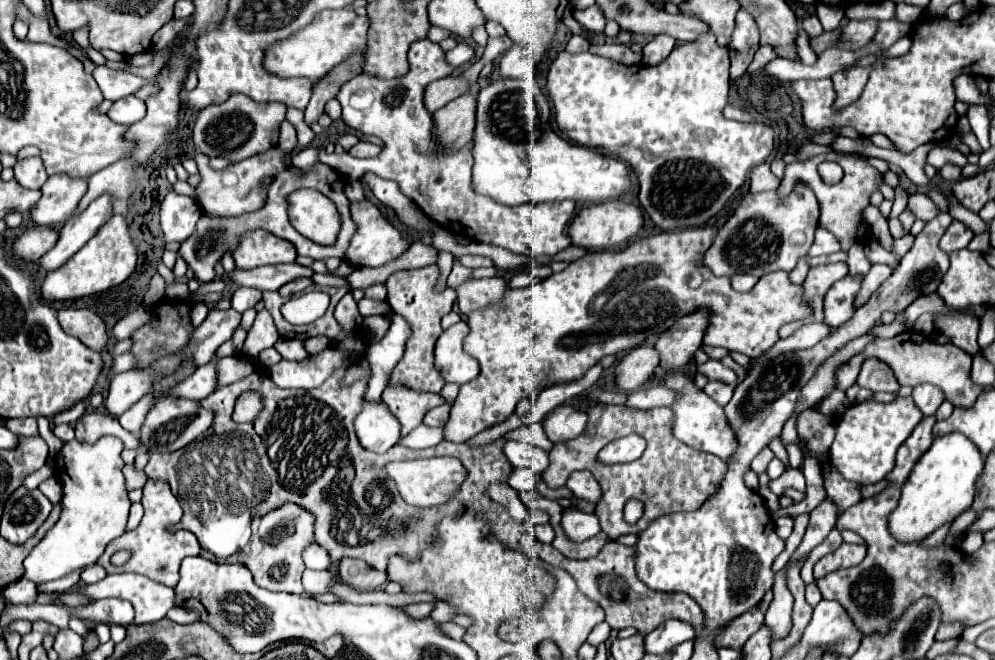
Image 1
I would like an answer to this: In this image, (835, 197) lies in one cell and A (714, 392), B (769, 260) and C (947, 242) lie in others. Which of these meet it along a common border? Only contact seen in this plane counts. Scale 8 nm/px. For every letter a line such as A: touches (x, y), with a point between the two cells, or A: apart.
A: apart
B: touches (811, 191)
C: apart

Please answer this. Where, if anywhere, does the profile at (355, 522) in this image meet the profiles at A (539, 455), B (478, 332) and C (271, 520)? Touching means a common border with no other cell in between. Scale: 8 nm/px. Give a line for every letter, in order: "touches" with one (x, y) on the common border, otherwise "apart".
A: touches (506, 455)
B: touches (457, 441)
C: touches (282, 506)

